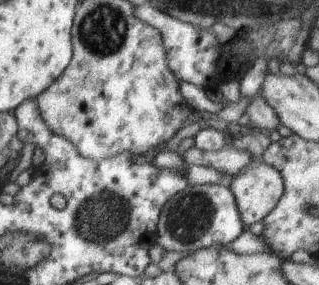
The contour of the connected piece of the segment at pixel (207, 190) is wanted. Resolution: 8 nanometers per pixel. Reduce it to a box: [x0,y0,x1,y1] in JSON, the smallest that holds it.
[155,184,244,255]

